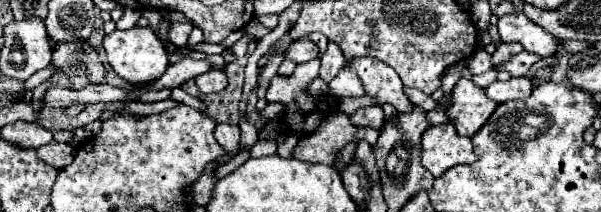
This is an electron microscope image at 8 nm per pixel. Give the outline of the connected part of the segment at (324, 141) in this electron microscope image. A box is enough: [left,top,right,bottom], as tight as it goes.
[293,109,379,163]

